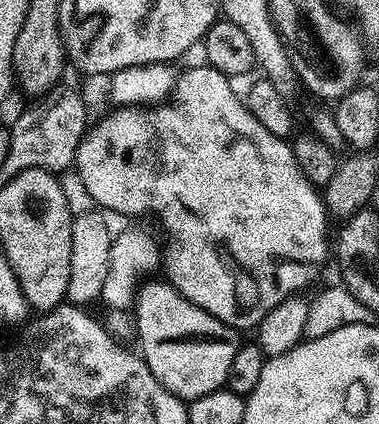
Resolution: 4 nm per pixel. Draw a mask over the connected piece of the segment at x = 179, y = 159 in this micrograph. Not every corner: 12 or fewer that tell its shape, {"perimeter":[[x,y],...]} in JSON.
{"perimeter":[[181,72],[74,171],[156,212],[166,279],[254,329],[329,260],[329,213],[232,81]]}

